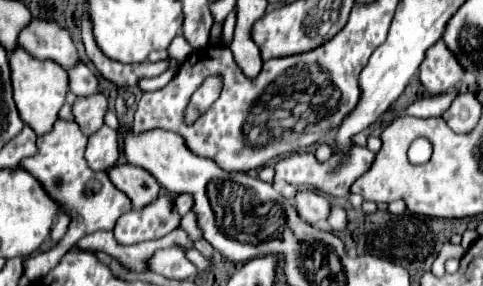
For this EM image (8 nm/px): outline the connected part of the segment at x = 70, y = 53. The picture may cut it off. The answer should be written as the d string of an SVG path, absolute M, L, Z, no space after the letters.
M32 19L32 25L20 33L20 47L32 57L56 61L64 69L72 69L80 61L70 33L54 21Z

